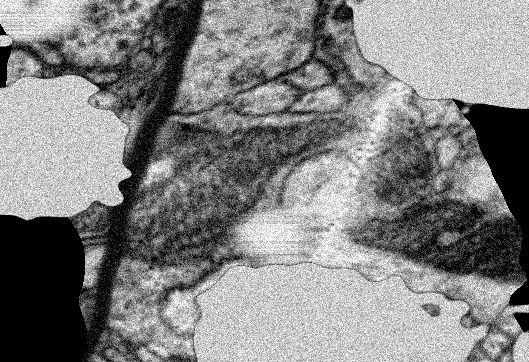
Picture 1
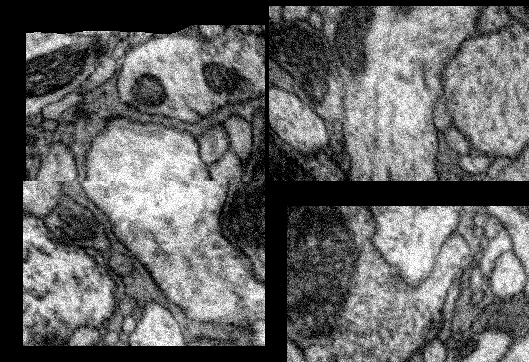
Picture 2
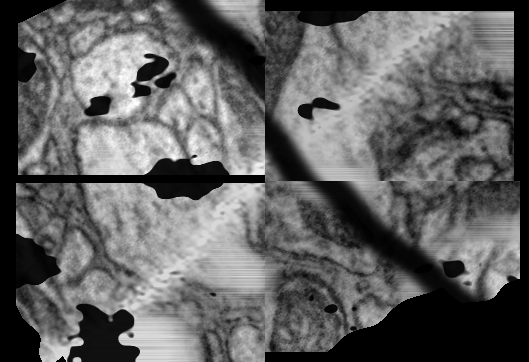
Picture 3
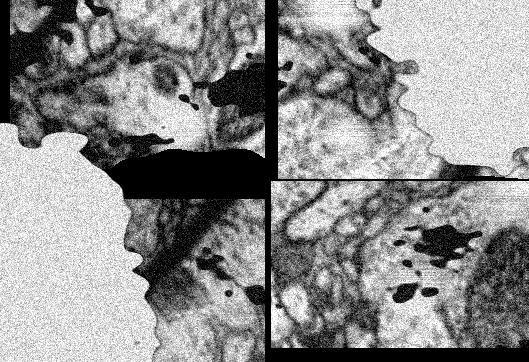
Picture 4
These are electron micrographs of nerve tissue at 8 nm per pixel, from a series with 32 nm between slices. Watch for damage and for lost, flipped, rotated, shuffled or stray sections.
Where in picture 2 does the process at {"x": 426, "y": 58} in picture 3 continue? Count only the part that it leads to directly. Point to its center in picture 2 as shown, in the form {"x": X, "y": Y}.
{"x": 473, "y": 164}

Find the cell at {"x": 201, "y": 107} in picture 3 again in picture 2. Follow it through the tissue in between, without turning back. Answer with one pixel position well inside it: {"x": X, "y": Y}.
{"x": 240, "y": 132}

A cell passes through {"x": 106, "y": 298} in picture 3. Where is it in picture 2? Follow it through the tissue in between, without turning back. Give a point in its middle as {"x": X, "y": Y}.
{"x": 32, "y": 189}

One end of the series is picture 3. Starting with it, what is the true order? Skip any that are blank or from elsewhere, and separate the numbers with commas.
3, 1, 4, 2

